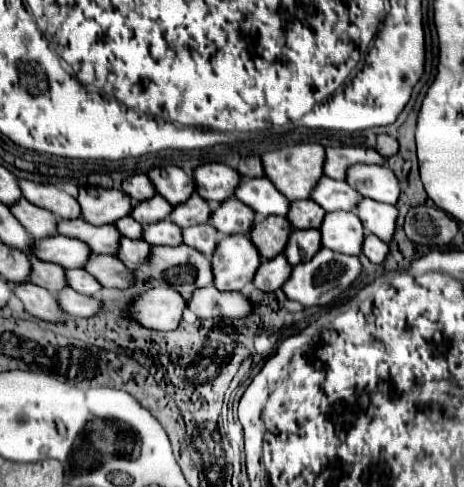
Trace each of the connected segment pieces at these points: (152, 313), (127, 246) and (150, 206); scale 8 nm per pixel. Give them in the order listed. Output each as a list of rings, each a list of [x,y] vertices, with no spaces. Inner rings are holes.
[[[155,287],[141,293],[127,311],[129,317],[147,329],[171,331],[179,327],[187,301],[171,287]]]
[[[123,237],[121,239],[121,247],[119,247],[119,259],[131,269],[139,269],[141,265],[147,265],[147,253],[151,253],[151,245],[147,241],[133,241]]]
[[[151,197],[147,201],[141,201],[141,203],[135,203],[133,211],[131,211],[131,217],[143,225],[151,225],[151,223],[157,223],[157,221],[163,221],[171,215],[171,209],[173,205],[165,199],[165,197]]]

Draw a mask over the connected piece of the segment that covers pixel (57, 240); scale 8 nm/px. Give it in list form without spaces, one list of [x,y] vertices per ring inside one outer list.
[[[57,235],[57,237],[47,237],[37,243],[35,255],[43,261],[57,263],[65,269],[79,269],[85,267],[85,263],[91,257],[91,247],[79,239]]]

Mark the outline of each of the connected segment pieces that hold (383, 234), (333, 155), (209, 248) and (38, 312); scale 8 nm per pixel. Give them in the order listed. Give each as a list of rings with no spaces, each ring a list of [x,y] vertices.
[[[363,199],[357,205],[357,215],[369,233],[377,235],[385,243],[393,241],[395,227],[397,227],[397,215],[399,215],[395,205],[379,203],[373,199]]]
[[[329,147],[327,159],[325,159],[325,175],[337,181],[343,181],[347,175],[347,169],[357,163],[367,165],[387,165],[387,159],[379,155],[375,149],[365,147]]]
[[[211,223],[187,227],[183,229],[183,243],[201,251],[205,257],[211,259],[217,245],[217,229]]]
[[[21,283],[21,285],[15,285],[15,295],[23,301],[25,309],[33,317],[49,321],[49,323],[65,321],[65,313],[59,309],[57,299],[47,289],[33,283]]]

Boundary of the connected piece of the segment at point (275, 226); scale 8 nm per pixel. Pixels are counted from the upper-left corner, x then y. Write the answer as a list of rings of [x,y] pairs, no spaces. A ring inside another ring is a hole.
[[[269,215],[267,219],[257,221],[251,231],[251,239],[263,259],[271,259],[283,253],[289,235],[291,235],[291,223],[287,221],[287,217],[279,215]]]

